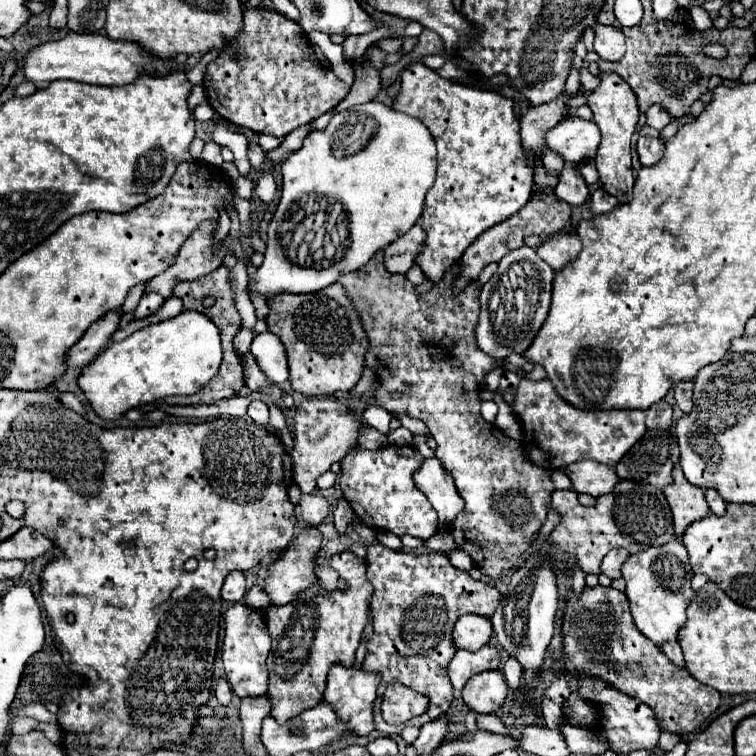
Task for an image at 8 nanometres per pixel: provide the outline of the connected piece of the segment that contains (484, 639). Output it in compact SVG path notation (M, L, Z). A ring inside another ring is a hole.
M465 614L463 618L457 620L455 630L453 630L455 646L475 652L491 640L491 632L493 632L491 618L477 616L477 614Z

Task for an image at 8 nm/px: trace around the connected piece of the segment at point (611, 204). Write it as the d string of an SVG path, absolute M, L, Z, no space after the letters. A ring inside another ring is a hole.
M595 190L591 194L591 200L589 200L589 212L593 216L601 216L601 214L607 214L611 212L613 208L617 206L617 198L613 198L611 194L607 194L605 190Z

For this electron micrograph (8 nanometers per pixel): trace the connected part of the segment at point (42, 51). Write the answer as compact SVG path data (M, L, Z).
M69 32L59 40L47 40L33 50L27 52L23 62L23 74L29 82L37 86L51 84L55 80L75 80L85 84L101 84L101 86L123 86L133 82L143 70L157 72L151 62L145 58L145 50L141 50L135 42L113 42L101 34L75 34Z

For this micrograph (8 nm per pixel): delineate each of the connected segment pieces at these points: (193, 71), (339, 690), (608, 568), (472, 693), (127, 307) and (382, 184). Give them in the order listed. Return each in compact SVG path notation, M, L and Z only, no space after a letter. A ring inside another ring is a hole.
M212 50L211 52L203 55L200 58L199 62L186 72L187 79L193 84L202 83L207 65L209 64L209 62L215 60L218 55L219 52L217 52L217 50Z
M335 662L329 670L327 688L325 688L323 698L335 708L339 718L343 718L355 734L367 736L369 732L373 732L373 702L377 698L379 682L381 678L375 672L367 672L361 666L343 666Z
M611 550L605 558L603 558L603 564L601 564L601 574L609 576L611 580L613 578L621 578L621 566L623 562L629 558L629 552L627 550Z
M487 670L475 674L461 694L471 710L479 714L493 714L505 702L507 684L499 670Z
M139 284L139 286L135 286L135 288L127 294L127 298L125 298L123 306L121 306L121 312L123 312L123 314L127 314L127 312L131 312L131 310L137 308L137 304L139 304L139 300L141 300L141 296L143 296L143 286L145 286L145 284Z
M371 100L353 106L349 110L337 112L325 130L309 132L303 140L303 146L283 162L281 170L283 170L283 194L277 212L269 224L265 260L255 276L255 290L263 296L275 296L279 292L291 292L291 294L319 292L321 288L337 282L339 274L359 270L359 266L367 264L367 260L377 250L385 248L401 234L405 234L419 220L421 210L425 206L425 194L435 182L437 148L435 140L431 138L431 132L427 130L427 126L423 126L423 122L403 112L397 112L391 106ZM335 152L355 152L355 154L339 158L335 156ZM317 216L321 216L325 228L329 230L321 246L323 252L317 254L305 250L305 254L299 252L295 256L287 256L287 250L283 246L283 236L295 236L299 226L301 230L305 228L305 232L315 230L313 222ZM317 262L335 262L335 264L323 268L317 266Z

